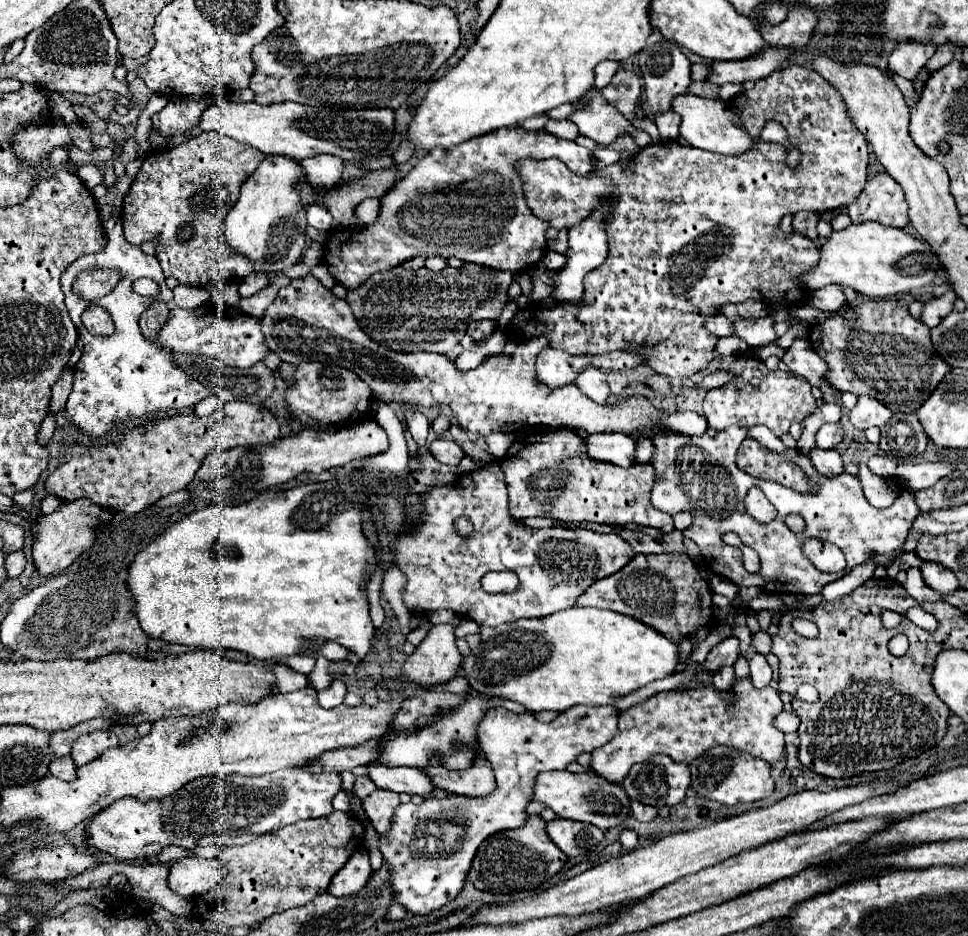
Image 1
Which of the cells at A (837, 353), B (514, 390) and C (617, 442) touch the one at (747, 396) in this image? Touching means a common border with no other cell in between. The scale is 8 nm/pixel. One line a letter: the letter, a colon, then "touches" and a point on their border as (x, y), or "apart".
A: apart
B: touches (706, 420)
C: apart

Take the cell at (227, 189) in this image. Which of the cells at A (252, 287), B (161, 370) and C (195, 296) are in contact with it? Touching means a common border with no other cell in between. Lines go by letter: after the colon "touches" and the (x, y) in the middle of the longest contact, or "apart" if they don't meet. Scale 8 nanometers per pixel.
A: touches (246, 276)
B: touches (123, 232)
C: touches (194, 286)

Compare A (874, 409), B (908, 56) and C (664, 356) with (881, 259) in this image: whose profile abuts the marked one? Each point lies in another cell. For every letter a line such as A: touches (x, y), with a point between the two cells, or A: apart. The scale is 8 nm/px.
A: apart
B: apart
C: touches (806, 271)

